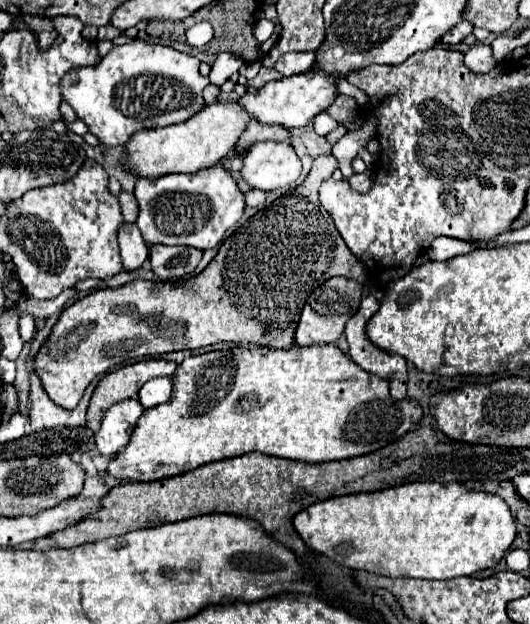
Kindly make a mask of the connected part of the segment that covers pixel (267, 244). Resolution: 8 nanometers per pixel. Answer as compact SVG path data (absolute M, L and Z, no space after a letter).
M333 155L317 157L305 181L275 199L255 217L239 225L235 233L221 243L215 259L197 277L175 283L135 279L117 289L97 289L63 309L47 341L35 355L33 367L49 399L55 405L71 411L77 407L85 387L97 375L121 367L137 357L157 357L169 351L199 349L221 341L231 341L237 345L249 343L271 349L293 347L293 335L299 323L301 309L319 283L327 281L333 275L349 275L351 279L357 279L361 283L367 279L365 265L349 251L349 247L337 233L333 219L319 203L321 183L327 181L337 169L339 161Z

